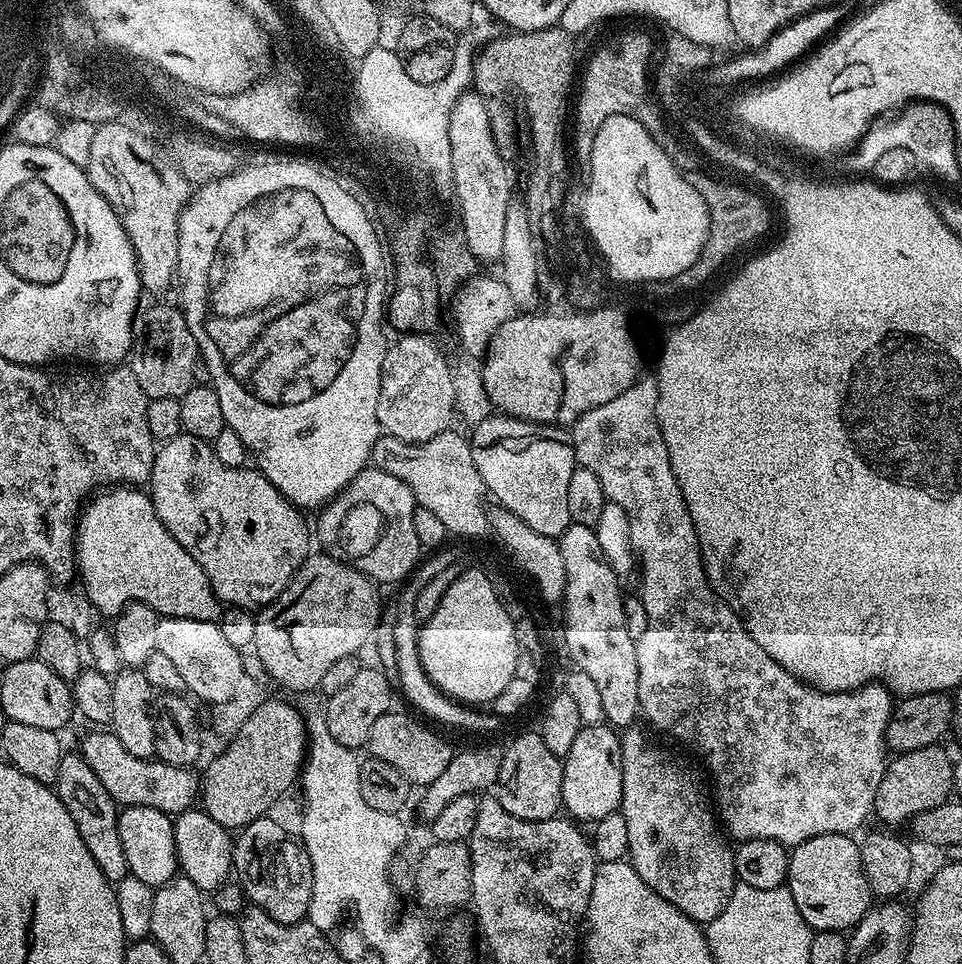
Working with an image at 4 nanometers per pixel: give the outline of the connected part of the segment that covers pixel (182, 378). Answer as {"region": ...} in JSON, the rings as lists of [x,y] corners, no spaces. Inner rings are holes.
{"region":[[[152,304],[146,308],[137,311],[136,318],[132,321],[130,367],[134,370],[134,378],[138,378],[138,386],[142,386],[149,401],[162,398],[179,400],[197,383],[196,339],[194,334],[190,334],[190,326],[179,307]]]}

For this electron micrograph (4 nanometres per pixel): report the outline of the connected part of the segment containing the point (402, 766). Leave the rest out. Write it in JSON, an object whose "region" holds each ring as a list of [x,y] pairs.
{"region":[[[390,710],[374,722],[374,727],[370,730],[366,748],[371,759],[390,762],[394,770],[398,770],[407,778],[412,786],[427,786],[434,782],[436,778],[441,777],[442,772],[449,766],[454,748],[451,748],[442,737],[436,732],[431,732],[419,719],[411,720],[408,716],[403,716],[397,710]]]}

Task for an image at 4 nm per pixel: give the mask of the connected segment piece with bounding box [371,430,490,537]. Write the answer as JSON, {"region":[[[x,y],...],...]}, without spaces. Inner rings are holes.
{"region":[[[449,430],[421,444],[402,442],[384,434],[372,447],[371,463],[394,478],[402,478],[416,496],[419,507],[438,514],[442,524],[453,537],[484,536],[490,532],[490,512],[484,509],[486,489],[478,466],[474,466],[471,443]]]}

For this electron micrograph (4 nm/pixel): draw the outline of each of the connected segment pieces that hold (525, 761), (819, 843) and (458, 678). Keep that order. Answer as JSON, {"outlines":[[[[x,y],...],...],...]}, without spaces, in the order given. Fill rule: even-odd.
{"outlines":[[[[524,731],[508,740],[503,749],[501,770],[494,787],[494,799],[514,818],[551,820],[561,811],[564,761],[542,742],[538,733]]],[[[818,834],[818,838],[795,845],[788,857],[786,886],[794,894],[798,914],[816,932],[847,933],[874,904],[862,870],[859,843],[848,834]]],[[[474,566],[461,574],[443,595],[446,598],[445,604],[437,601],[419,630],[422,666],[445,697],[452,699],[453,696],[453,701],[469,706],[491,705],[492,700],[498,698],[506,686],[510,686],[510,678],[514,678],[514,666],[519,658],[511,615],[498,610],[496,596],[490,595],[488,580],[475,577]]]]}

